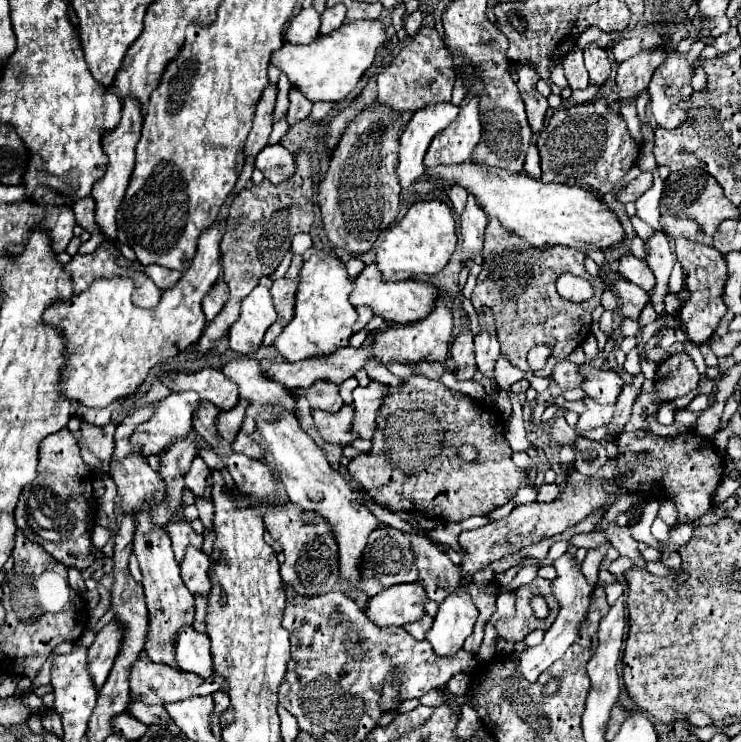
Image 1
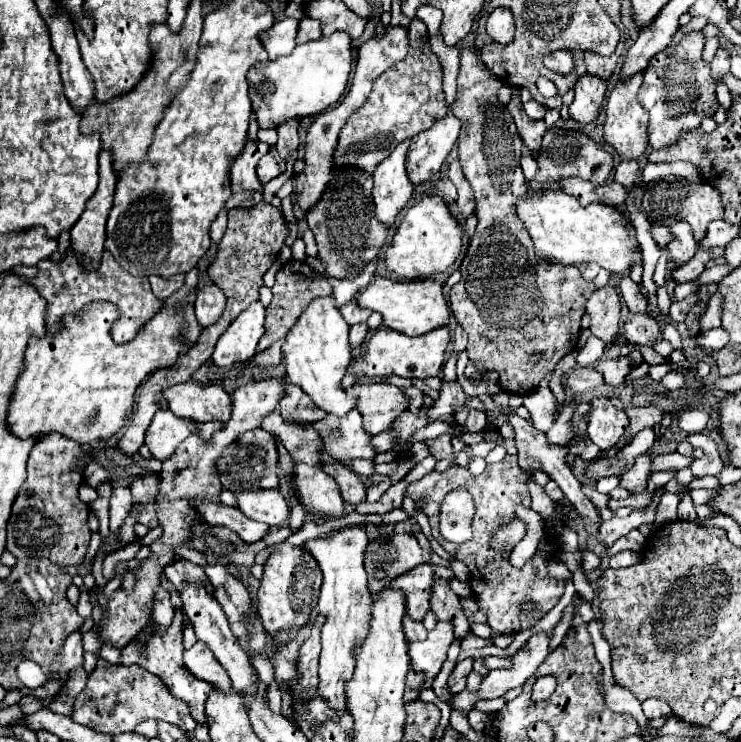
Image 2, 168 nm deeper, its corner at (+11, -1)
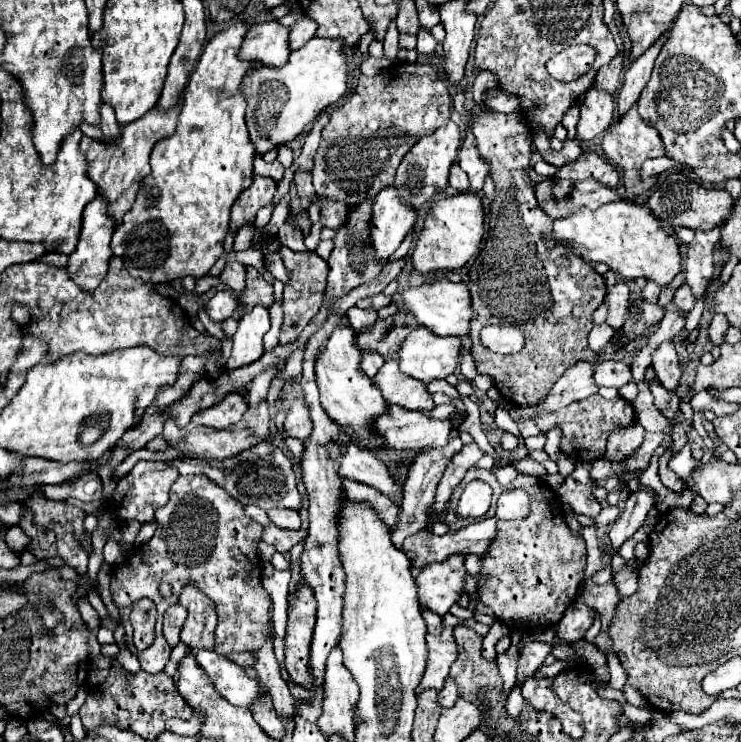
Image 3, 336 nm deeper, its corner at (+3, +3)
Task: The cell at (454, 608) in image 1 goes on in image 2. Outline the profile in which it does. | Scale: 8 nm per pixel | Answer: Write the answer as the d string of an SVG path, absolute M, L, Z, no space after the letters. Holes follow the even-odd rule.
M438 622L432 632L428 632L428 638L424 642L412 642L410 644L410 658L412 658L412 670L418 674L424 674L424 678L436 678L444 660L446 652L452 644L452 624Z

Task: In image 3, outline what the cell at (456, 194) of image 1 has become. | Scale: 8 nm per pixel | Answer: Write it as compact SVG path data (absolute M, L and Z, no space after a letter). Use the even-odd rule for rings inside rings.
M454 162L452 168L450 168L448 184L450 184L454 190L458 190L458 192L466 192L466 190L470 188L470 184L468 184L468 176L460 170L460 166L458 166L456 162Z

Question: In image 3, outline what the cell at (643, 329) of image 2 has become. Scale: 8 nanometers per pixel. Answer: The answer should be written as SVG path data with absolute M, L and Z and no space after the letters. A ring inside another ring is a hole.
M666 340L664 344L660 344L654 350L652 366L664 388L668 388L668 390L678 388L678 380L680 380L682 372L678 368L678 352L676 352L676 346L672 340Z

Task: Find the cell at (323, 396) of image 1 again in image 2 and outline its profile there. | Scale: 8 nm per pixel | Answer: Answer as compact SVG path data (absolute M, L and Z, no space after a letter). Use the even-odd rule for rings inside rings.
M286 384L286 394L280 400L278 410L280 414L284 414L284 418L294 418L294 422L304 422L306 426L326 416L320 408L316 408L316 404L308 398L308 394L304 394L300 386L294 384Z

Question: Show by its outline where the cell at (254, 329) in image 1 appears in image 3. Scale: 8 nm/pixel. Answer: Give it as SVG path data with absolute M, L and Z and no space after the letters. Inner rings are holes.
M256 304L254 310L242 316L242 320L238 322L238 330L232 336L234 346L226 362L226 368L232 370L232 368L242 368L244 364L256 362L256 358L264 354L262 338L268 330L270 330L268 308L264 308L262 304Z

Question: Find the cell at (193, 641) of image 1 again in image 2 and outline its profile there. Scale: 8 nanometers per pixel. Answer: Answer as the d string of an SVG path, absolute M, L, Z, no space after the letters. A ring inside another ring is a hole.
M196 642L190 650L184 652L184 664L196 678L206 680L220 690L232 690L228 674L224 674L224 668L220 666L220 662L216 662L204 642Z

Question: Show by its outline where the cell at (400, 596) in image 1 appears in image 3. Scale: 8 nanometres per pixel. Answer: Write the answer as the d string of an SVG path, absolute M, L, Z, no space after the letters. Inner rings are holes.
M454 554L442 562L432 562L420 568L416 576L420 604L434 614L444 616L464 592L464 556Z

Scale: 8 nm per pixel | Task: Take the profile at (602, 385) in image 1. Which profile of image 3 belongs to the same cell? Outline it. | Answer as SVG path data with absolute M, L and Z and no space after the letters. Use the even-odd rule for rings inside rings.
M634 420L630 426L616 426L608 434L606 460L610 462L626 460L642 444L642 438L644 438L644 428L640 426L638 420Z

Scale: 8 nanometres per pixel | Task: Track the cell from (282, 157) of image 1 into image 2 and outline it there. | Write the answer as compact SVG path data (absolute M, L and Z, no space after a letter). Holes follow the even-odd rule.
M268 152L268 154L258 162L256 172L258 172L258 178L260 178L262 184L266 184L266 182L270 182L272 178L276 178L276 176L280 174L280 168L278 168L278 164L276 164L276 158Z

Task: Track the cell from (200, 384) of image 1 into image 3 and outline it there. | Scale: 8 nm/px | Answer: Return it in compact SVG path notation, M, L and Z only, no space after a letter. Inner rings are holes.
M230 392L218 404L198 410L192 416L192 422L210 426L210 428L228 428L242 418L246 408L248 408L248 402L244 400L244 396L240 396L238 392Z

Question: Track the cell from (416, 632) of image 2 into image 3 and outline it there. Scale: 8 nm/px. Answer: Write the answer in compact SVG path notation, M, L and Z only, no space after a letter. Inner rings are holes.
M424 610L422 612L424 620L426 620L426 626L428 626L428 634L440 634L442 630L442 616L430 612L430 610Z

